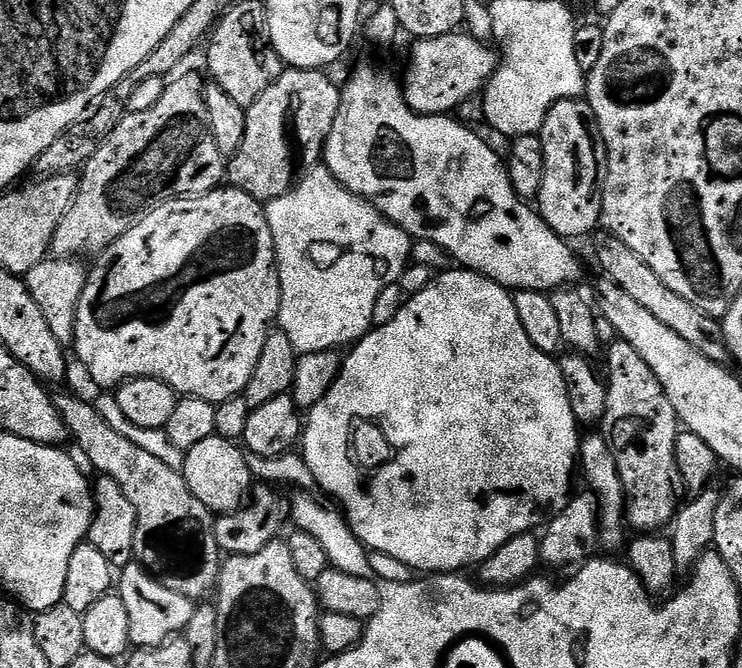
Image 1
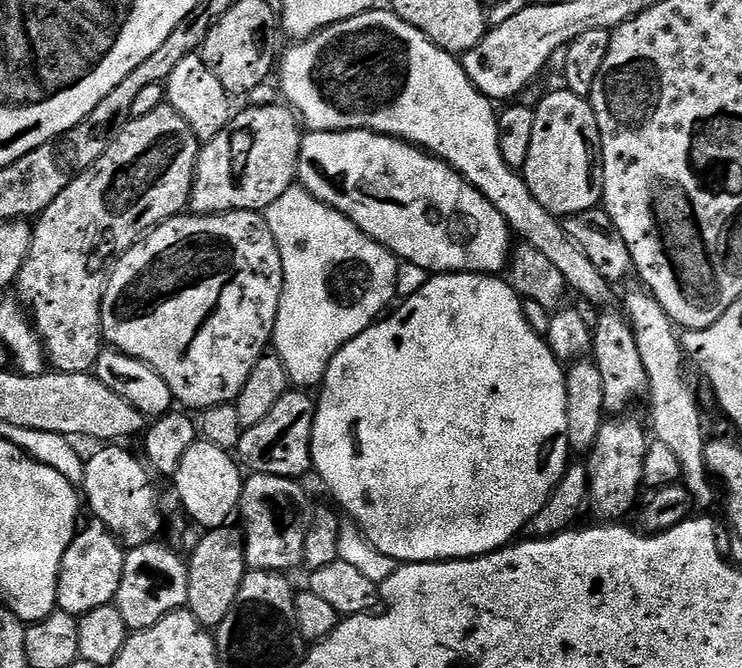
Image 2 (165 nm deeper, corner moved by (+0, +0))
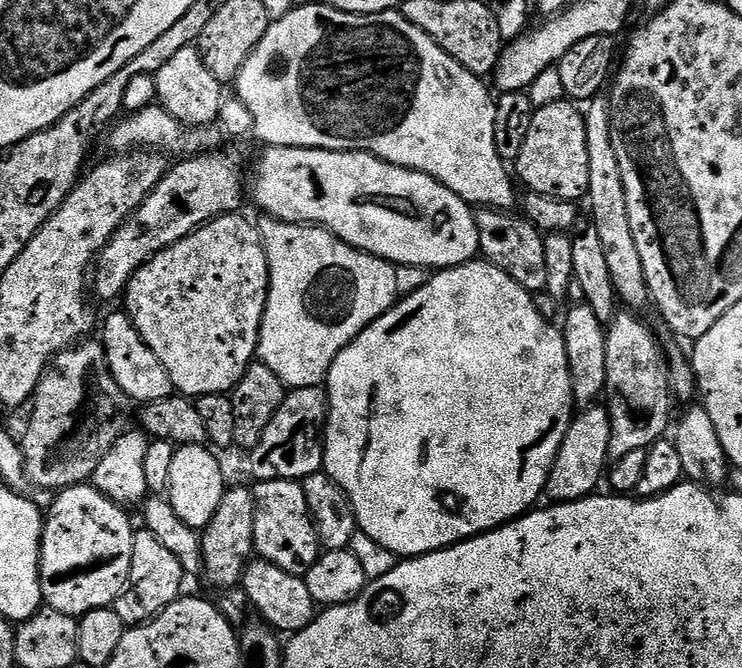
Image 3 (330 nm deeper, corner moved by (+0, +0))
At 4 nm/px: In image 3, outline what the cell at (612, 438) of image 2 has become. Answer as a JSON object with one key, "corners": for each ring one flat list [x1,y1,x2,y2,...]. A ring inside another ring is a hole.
{"corners":[[632,310,617,311,606,331,606,386,603,399,610,418,609,461,615,462,634,450,651,448,673,423,672,383,668,377,665,349,660,349,652,328]]}

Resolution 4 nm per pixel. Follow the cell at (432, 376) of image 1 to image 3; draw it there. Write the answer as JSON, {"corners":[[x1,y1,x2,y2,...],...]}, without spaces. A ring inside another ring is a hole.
{"corners":[[483,258,469,260,457,268,446,268,429,276,432,277,421,288,414,289,408,297,405,295,397,299,389,312,362,330,362,334,358,334,358,338,354,338,350,346,334,358,326,381,328,422,324,426,323,471,334,478,334,482,338,482,350,498,357,529,374,538,378,546,386,546,386,550,398,558,425,556,449,548,471,536,480,536,503,524,511,524,525,512,533,511,538,504,536,499,544,496,548,475,574,415,564,333,557,325,555,328,551,324,551,319,538,314,533,293,518,286,510,274,498,270,498,266]]}

